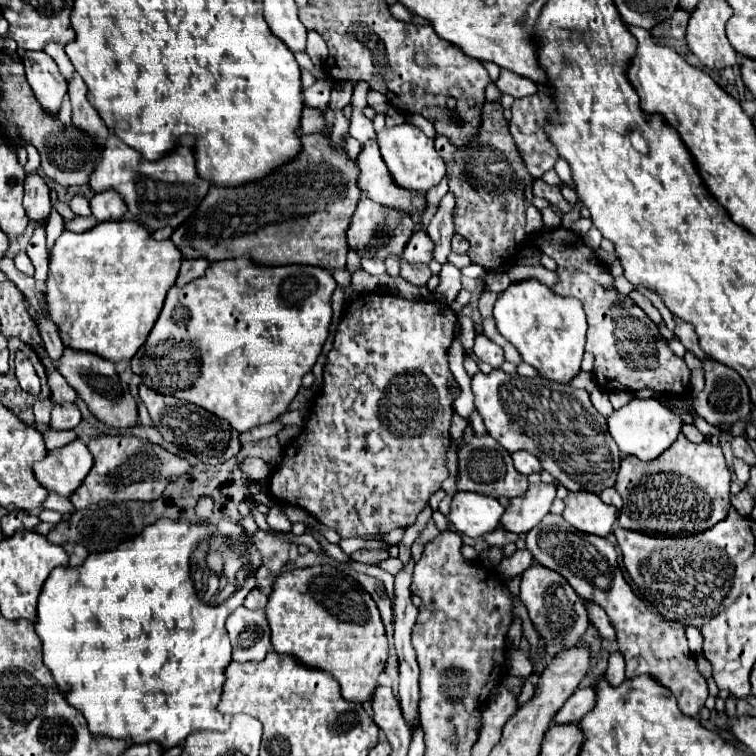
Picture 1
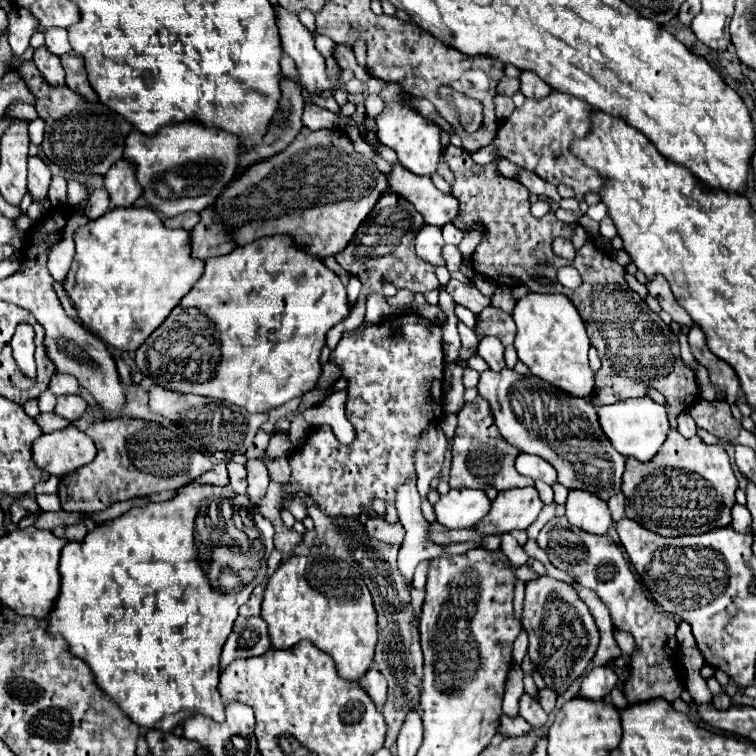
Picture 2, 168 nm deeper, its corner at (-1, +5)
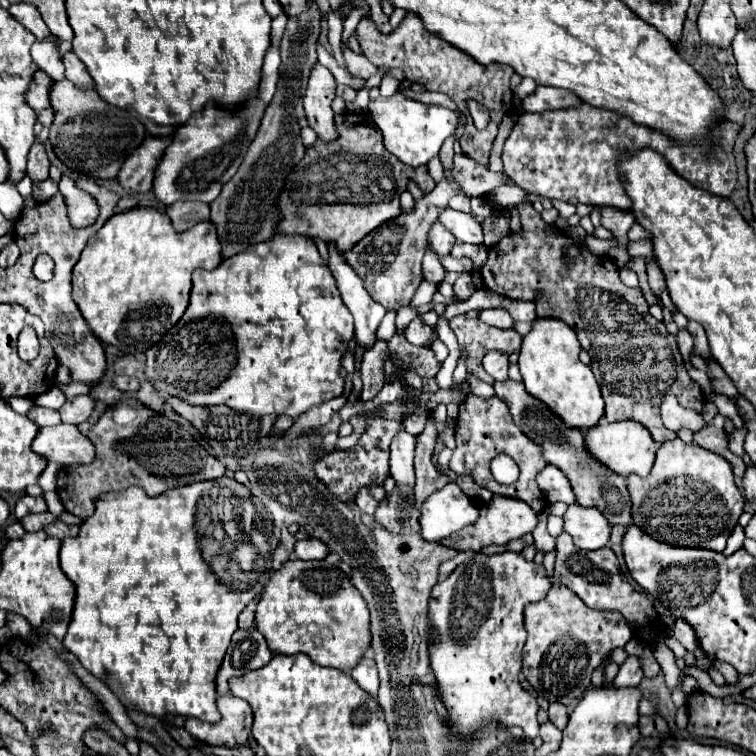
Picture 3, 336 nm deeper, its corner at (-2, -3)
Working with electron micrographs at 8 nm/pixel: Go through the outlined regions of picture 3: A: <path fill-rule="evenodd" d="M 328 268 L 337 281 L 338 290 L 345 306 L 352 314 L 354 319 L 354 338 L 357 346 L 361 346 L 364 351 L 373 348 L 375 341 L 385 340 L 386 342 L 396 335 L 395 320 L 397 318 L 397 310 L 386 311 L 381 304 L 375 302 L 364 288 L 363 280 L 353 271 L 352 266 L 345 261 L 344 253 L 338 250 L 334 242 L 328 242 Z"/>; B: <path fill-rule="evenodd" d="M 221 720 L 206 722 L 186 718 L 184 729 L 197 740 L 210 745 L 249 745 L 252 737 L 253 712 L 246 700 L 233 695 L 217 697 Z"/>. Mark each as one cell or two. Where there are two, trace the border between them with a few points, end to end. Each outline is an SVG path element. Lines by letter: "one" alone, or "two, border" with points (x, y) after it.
A: two, border (386, 311), (376, 329), (374, 335), (376, 340)
B: one

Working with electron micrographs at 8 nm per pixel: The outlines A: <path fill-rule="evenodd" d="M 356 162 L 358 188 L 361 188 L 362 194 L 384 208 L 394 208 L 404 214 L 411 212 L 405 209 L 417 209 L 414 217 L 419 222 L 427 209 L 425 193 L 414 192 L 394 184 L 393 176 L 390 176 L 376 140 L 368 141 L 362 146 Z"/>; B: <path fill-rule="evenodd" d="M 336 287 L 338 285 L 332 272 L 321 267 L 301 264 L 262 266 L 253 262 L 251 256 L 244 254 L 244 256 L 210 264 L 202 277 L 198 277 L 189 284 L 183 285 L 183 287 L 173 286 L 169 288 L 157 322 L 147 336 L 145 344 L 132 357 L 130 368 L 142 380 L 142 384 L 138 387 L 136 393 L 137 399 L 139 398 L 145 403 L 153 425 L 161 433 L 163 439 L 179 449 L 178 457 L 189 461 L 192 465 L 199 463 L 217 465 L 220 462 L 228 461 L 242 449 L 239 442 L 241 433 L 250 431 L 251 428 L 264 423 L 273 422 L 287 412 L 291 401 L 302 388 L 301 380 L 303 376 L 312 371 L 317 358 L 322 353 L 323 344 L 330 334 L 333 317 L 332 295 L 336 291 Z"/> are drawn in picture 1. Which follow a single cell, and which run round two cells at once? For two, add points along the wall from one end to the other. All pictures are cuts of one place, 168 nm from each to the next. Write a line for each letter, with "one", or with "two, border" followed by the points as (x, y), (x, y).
A: one
B: two, border (142, 384), (156, 392), (186, 399), (199, 406), (203, 406), (222, 417), (240, 433)

